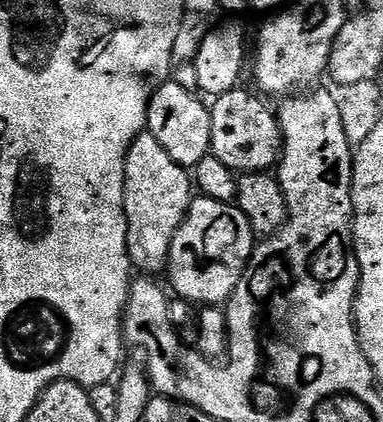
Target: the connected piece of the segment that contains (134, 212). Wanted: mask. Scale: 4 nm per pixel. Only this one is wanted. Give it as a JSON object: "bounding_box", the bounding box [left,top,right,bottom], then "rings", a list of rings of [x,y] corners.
{"bounding_box":[124,131,192,274],"rings":[[[143,131],[133,142],[126,155],[126,177],[124,178],[124,210],[128,226],[128,254],[130,263],[139,273],[154,274],[170,263],[172,238],[184,222],[192,199],[192,176],[182,168],[152,138],[152,134]]]}

